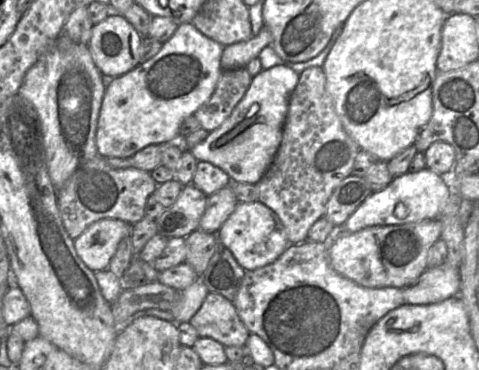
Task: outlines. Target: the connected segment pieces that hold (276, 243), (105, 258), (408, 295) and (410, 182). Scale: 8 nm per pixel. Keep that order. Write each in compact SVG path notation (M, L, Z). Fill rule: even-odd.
M260 201L239 202L217 232L218 242L228 248L245 271L264 267L277 260L289 242L278 215Z
M105 218L91 224L73 240L77 255L93 272L108 268L119 242L131 233L131 225Z
M448 262L427 268L409 286L402 289L405 304L427 305L455 297L460 292L459 268Z
M424 168L416 173L404 173L394 177L390 184L380 191L374 191L347 219L341 229L353 233L371 226L398 225L421 222L437 218L450 195L450 184L446 176Z

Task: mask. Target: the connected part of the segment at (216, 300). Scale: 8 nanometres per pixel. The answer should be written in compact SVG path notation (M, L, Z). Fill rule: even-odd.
M208 293L189 323L199 337L212 338L224 347L244 347L250 335L240 320L234 303L217 293Z

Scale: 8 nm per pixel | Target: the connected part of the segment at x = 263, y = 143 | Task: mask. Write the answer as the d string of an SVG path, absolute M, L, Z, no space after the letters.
M273 66L252 77L243 98L231 114L205 140L189 151L198 161L209 162L228 174L231 182L257 184L272 164L280 146L289 97L299 74L285 66Z

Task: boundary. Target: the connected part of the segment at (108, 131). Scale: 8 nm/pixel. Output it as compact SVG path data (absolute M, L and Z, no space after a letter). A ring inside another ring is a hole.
M182 23L178 25L175 33L171 36L171 38L168 39L165 43L163 43L162 48L155 56L139 64L137 67L127 72L126 74L114 77L112 79L108 79L105 94L102 100L96 131L96 145L98 154L104 158L129 158L133 157L138 151L148 145L165 144L172 142L180 143L181 140L179 140L179 129L181 124L187 117L193 115L199 109L200 106L202 106L206 101L208 101L215 90L218 79L222 73L220 60L223 50L224 46L222 44L203 35L191 23Z

